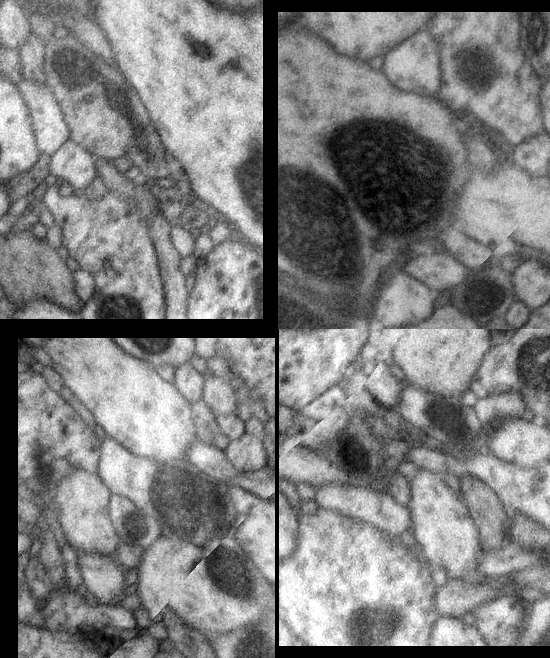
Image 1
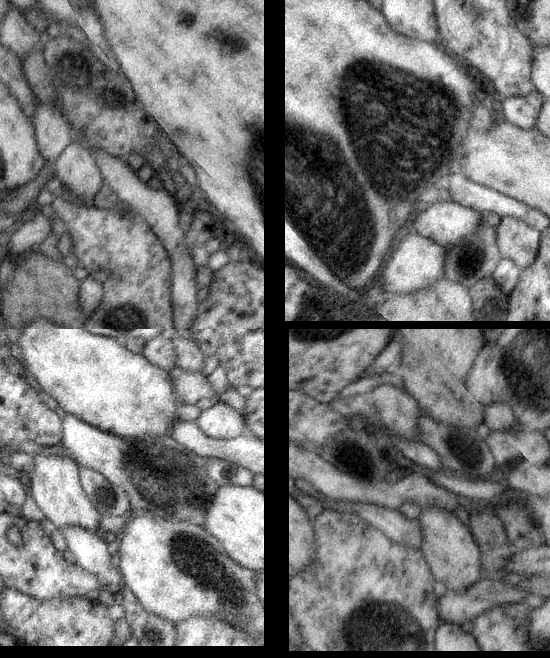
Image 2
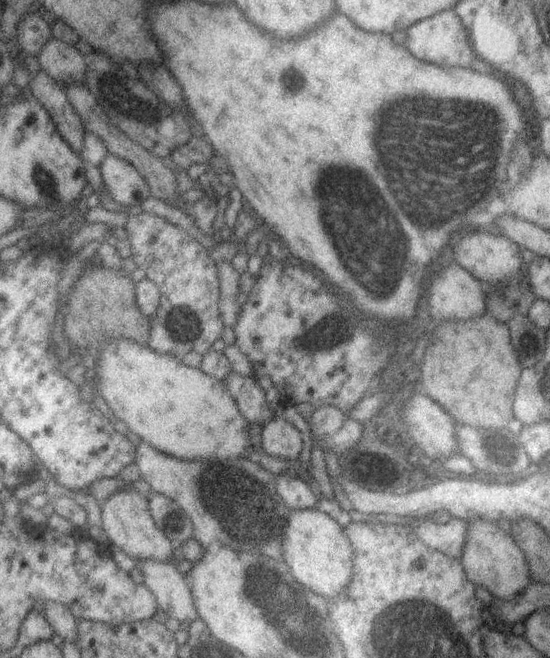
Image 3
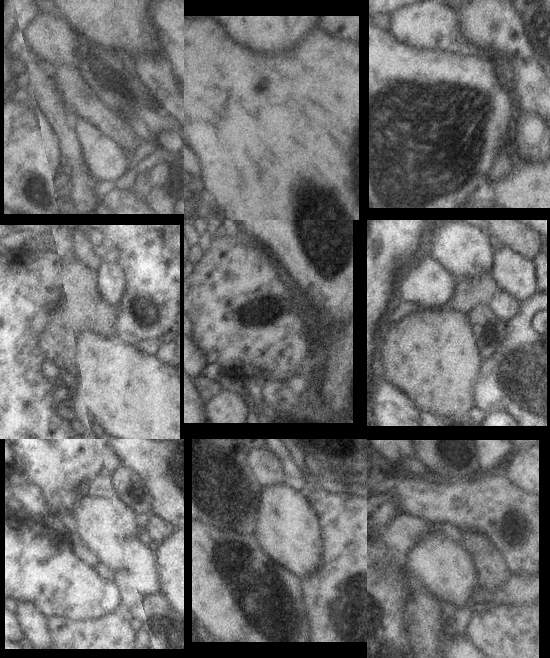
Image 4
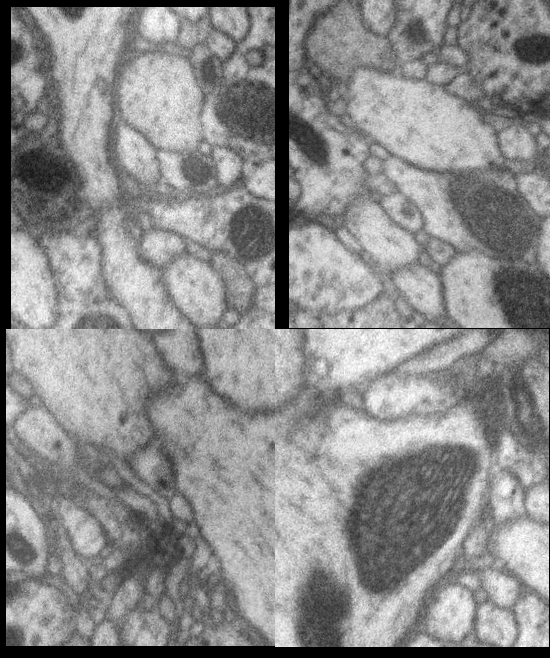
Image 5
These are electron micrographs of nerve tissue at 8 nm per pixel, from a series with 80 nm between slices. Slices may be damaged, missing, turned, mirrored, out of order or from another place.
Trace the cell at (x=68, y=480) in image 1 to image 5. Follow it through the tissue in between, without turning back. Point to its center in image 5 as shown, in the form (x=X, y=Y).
(x=392, y=248)

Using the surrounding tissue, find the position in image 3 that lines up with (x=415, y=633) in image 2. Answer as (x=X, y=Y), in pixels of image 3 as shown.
(x=453, y=636)

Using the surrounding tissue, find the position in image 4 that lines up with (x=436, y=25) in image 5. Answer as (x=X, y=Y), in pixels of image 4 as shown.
(x=166, y=304)

